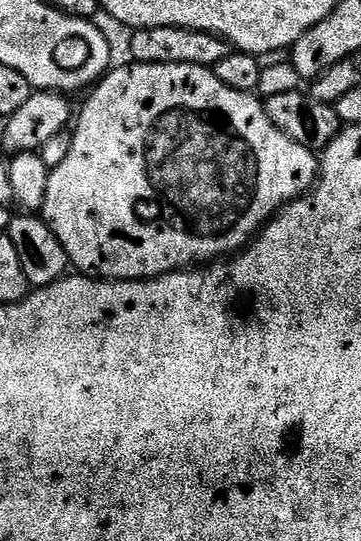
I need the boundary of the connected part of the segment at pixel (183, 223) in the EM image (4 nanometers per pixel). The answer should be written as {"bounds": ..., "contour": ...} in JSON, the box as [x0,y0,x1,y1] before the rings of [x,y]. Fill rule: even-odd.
{"bounds":[40,62,319,282],"contour":[[[142,62],[128,65],[121,66],[118,70],[117,67],[110,69],[88,91],[89,99],[79,106],[79,113],[72,127],[71,152],[67,155],[67,160],[59,164],[59,168],[49,171],[47,196],[40,213],[51,232],[55,232],[59,244],[63,244],[65,255],[74,271],[97,280],[136,282],[138,278],[158,278],[159,275],[170,274],[173,270],[184,270],[194,264],[208,264],[224,259],[244,250],[273,215],[312,190],[319,173],[318,155],[303,148],[303,144],[295,144],[291,136],[283,136],[283,132],[279,132],[279,128],[275,128],[275,124],[271,122],[271,116],[265,111],[264,101],[260,97],[257,99],[256,93],[235,92],[235,88],[227,88],[227,84],[215,77],[212,69],[207,66]]]}

